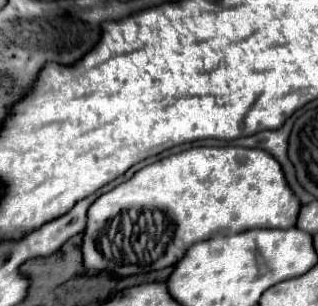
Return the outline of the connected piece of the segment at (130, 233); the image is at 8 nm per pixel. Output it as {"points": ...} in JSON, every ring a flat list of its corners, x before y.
{"points":[[222,146,222,148,190,148,180,154,172,154,168,158,162,158,154,164,144,166,138,170,128,182,116,186,114,190,102,194,88,210,88,226,84,232,84,242,82,242,82,254,84,254,84,266,90,270,108,270,118,276,130,276,130,274,140,274,140,272,152,272,152,270,162,270,168,266,174,266,176,262,182,260,186,250,202,240,210,240,218,234,238,234,246,232,252,228,292,228,294,226,294,216,298,216,298,208,302,208,298,196,292,192,292,188,286,182,286,176,282,172,280,162,268,154,266,150,260,148,240,148,240,146]]}

